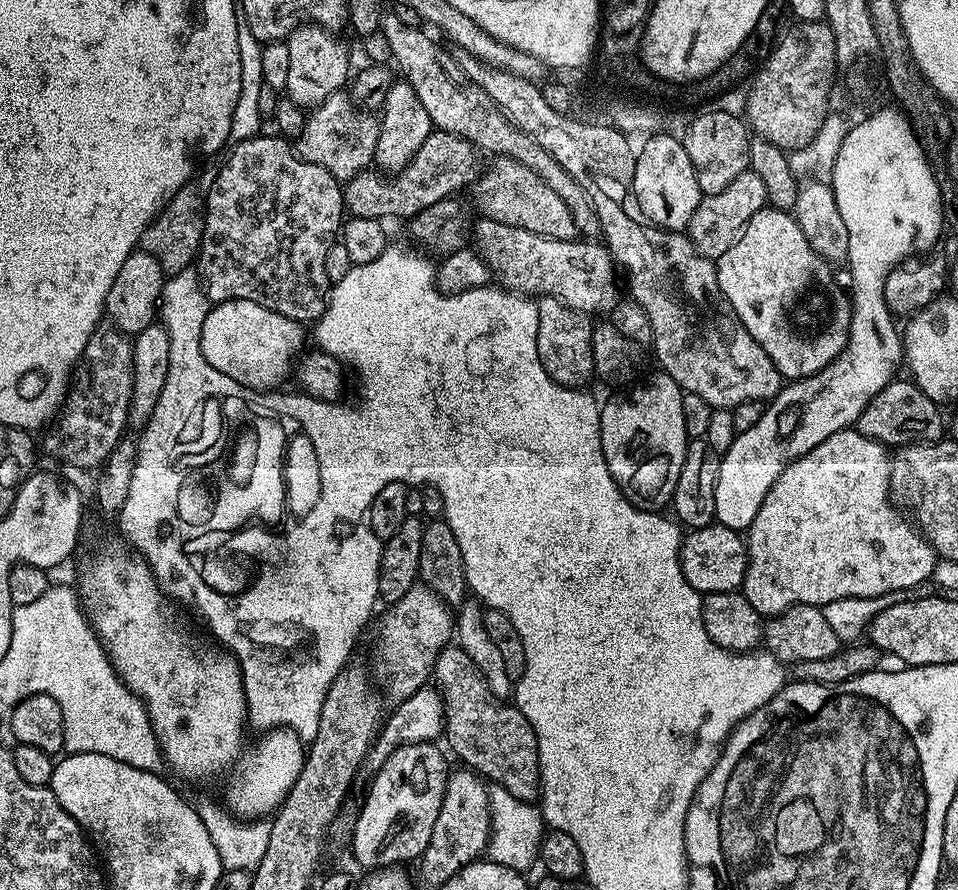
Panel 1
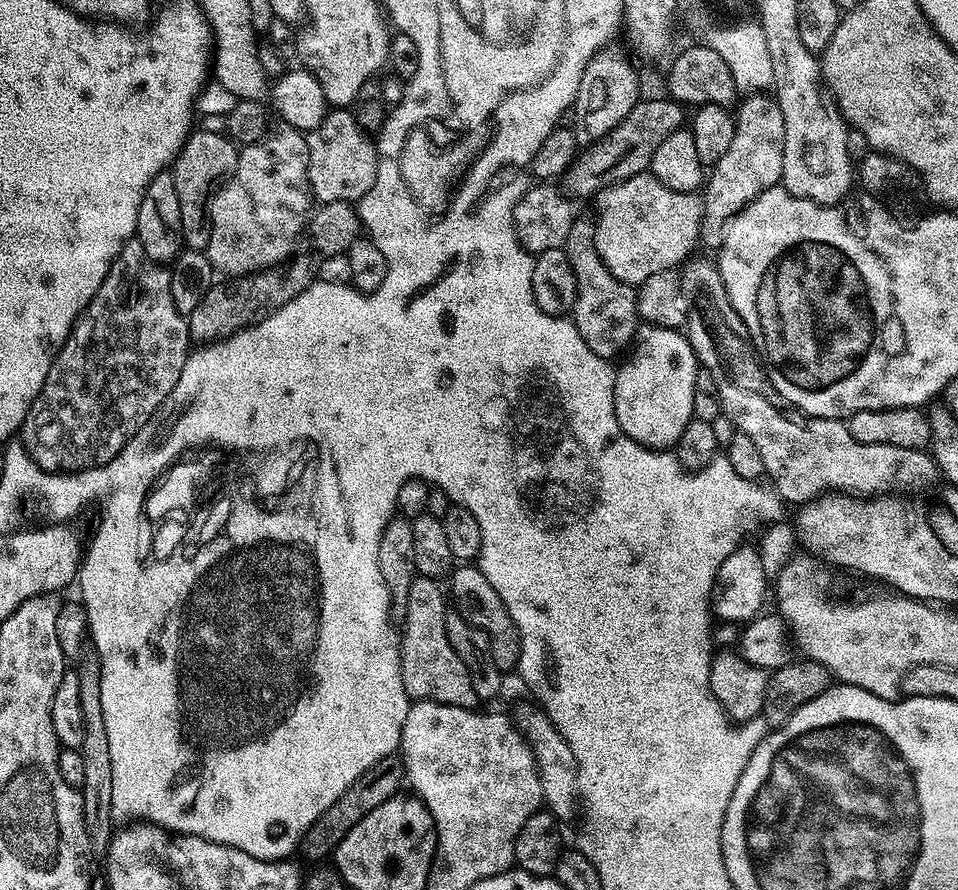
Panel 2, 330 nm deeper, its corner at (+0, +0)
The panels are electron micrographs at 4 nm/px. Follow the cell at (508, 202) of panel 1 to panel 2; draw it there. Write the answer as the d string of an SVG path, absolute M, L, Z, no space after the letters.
M651 174L631 175L609 184L595 194L594 202L598 254L610 274L627 284L639 286L650 274L675 269L700 239L703 199L696 192L670 190L670 186L662 186Z

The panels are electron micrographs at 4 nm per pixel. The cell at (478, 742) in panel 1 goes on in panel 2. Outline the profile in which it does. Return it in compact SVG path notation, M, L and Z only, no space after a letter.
M417 575L410 586L406 614L402 618L404 637L401 635L398 640L402 686L413 701L432 700L475 709L481 701L478 694L474 694L474 686L470 682L470 674L466 674L466 666L462 666L462 658L454 654L454 646L450 646L450 638L446 638L446 592L436 584L439 583L433 577Z

